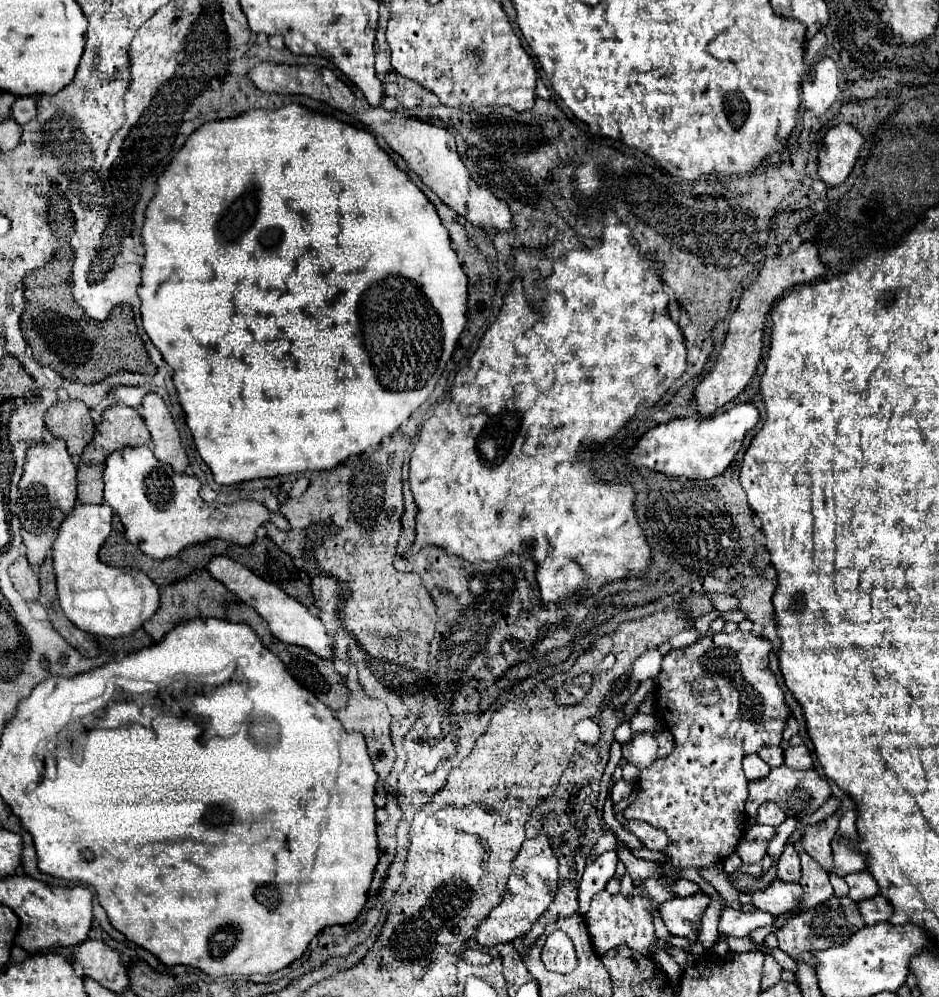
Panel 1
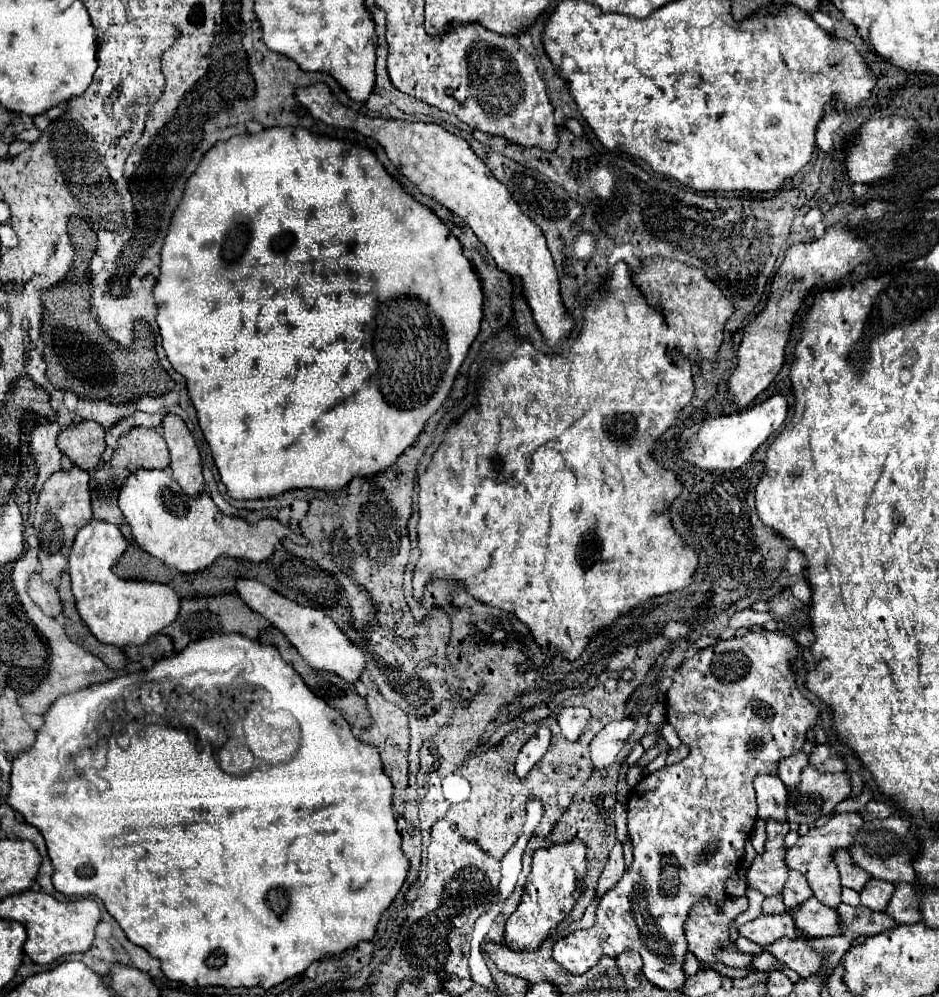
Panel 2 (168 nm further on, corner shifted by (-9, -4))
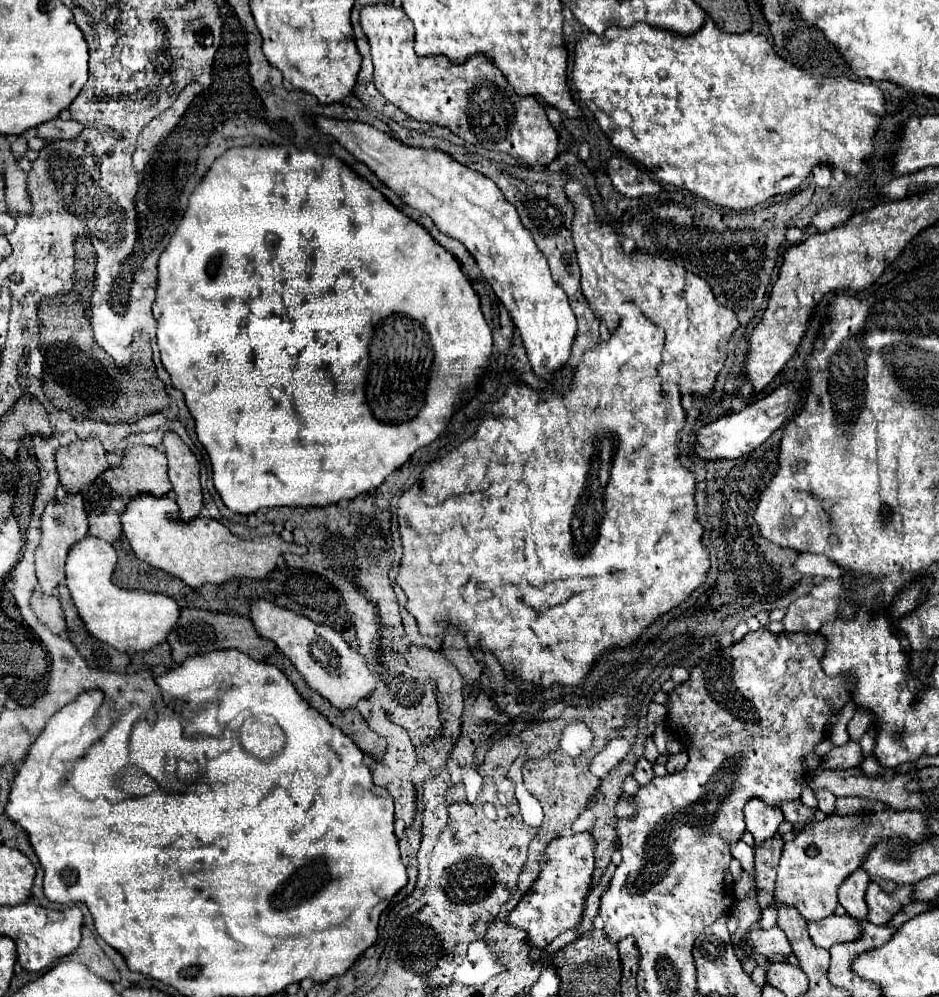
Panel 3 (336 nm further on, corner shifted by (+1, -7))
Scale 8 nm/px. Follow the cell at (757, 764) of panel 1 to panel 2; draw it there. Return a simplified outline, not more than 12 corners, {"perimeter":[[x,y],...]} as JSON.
{"perimeter":[[755,775],[759,819],[785,819],[787,787]]}

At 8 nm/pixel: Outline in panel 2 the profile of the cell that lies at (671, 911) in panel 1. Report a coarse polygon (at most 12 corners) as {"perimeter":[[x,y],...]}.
{"perimeter":[[745,895],[695,903],[685,923],[689,951],[701,963],[751,969],[727,927],[749,905]]}

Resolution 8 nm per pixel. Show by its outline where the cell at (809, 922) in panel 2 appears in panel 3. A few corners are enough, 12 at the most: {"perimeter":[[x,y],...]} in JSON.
{"perimeter":[[831,914],[807,922],[815,946],[829,950],[861,938],[851,916]]}

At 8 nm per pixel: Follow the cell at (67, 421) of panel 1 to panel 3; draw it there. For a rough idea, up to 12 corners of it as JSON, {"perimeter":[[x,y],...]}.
{"perimeter":[[95,438],[59,448],[55,462],[67,494],[81,492],[109,468]]}

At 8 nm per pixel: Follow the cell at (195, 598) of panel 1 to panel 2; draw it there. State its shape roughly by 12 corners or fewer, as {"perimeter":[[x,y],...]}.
{"perimeter":[[235,593],[181,599],[175,651],[213,633],[257,639],[269,621]]}

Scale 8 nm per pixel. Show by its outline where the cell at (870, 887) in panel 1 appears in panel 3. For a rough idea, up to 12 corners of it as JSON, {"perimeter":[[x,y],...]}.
{"perimeter":[[869,882],[869,922],[885,926],[913,902],[913,886],[887,894]]}

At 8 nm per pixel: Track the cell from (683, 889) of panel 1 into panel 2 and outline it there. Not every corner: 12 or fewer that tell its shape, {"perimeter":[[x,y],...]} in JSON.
{"perimeter":[[767,821],[767,845],[747,887],[779,895],[787,881],[789,821]]}

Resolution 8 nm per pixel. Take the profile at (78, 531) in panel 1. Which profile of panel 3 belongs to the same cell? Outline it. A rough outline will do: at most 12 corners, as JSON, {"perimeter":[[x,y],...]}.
{"perimeter":[[87,536],[67,556],[85,628],[121,652],[167,640],[179,606],[111,580],[115,548]]}

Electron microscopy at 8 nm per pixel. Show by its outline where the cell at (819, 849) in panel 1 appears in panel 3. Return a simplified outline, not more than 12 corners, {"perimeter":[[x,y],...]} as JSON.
{"perimeter":[[859,868],[839,888],[849,916],[867,920],[869,874]]}

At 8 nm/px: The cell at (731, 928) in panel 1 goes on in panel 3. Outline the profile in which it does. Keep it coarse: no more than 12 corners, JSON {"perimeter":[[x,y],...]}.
{"perimeter":[[781,928],[749,934],[755,954],[765,958],[791,954]]}

